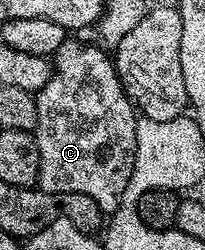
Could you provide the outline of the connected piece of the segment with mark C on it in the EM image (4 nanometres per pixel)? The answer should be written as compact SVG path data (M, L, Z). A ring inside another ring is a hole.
M66 40L54 55L54 77L36 94L38 124L34 137L40 157L39 189L46 192L82 192L90 196L105 215L115 215L126 186L134 172L135 128L138 119L134 103L128 97L120 77L116 75L116 64L96 46L88 42Z

